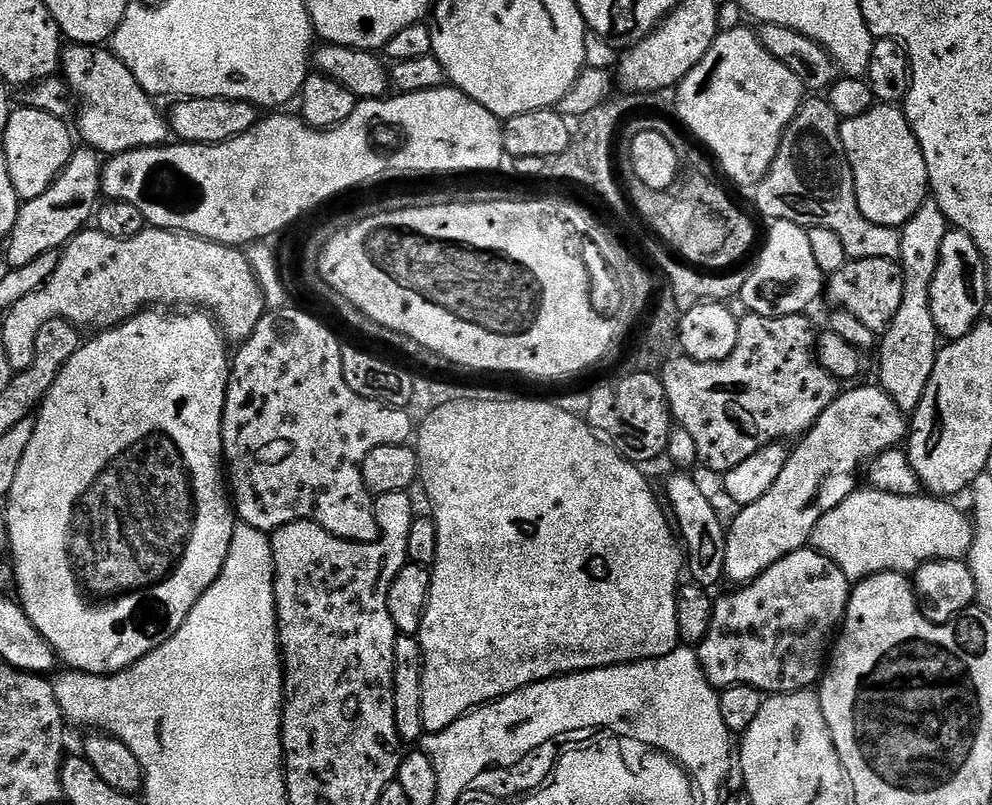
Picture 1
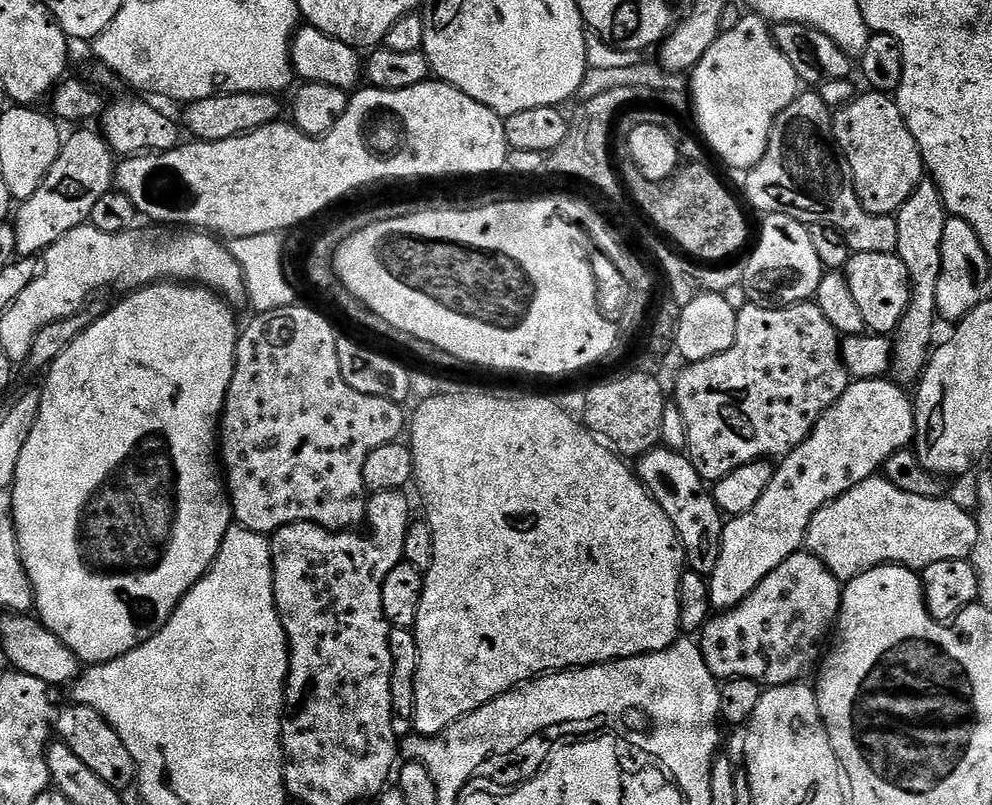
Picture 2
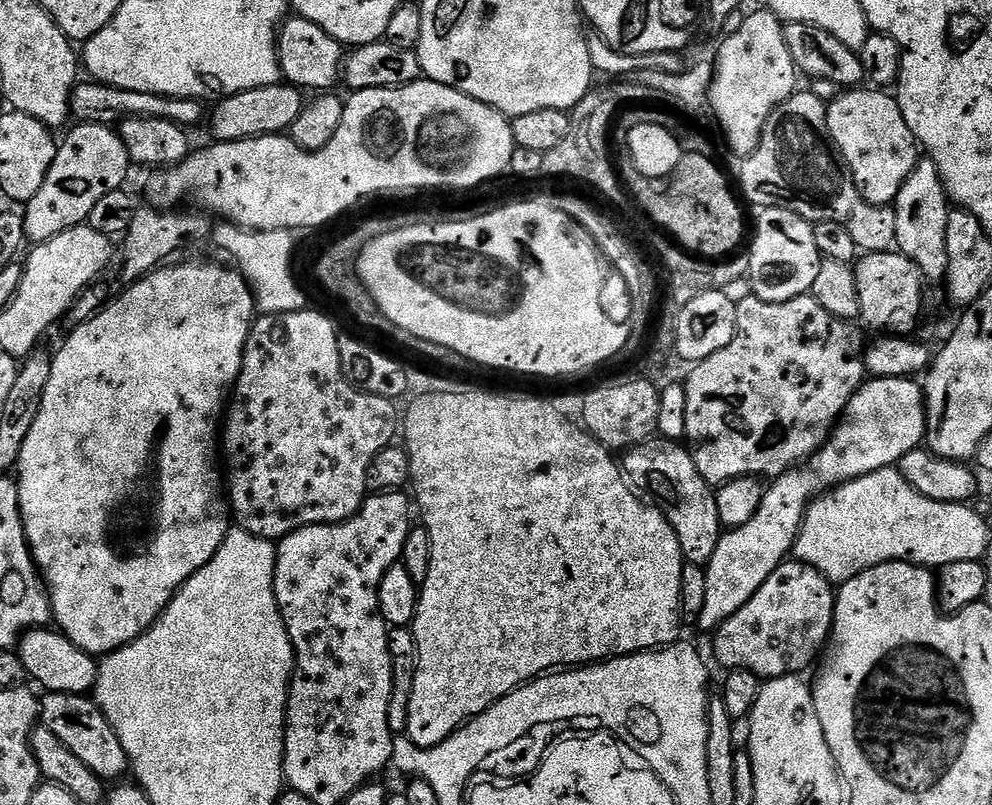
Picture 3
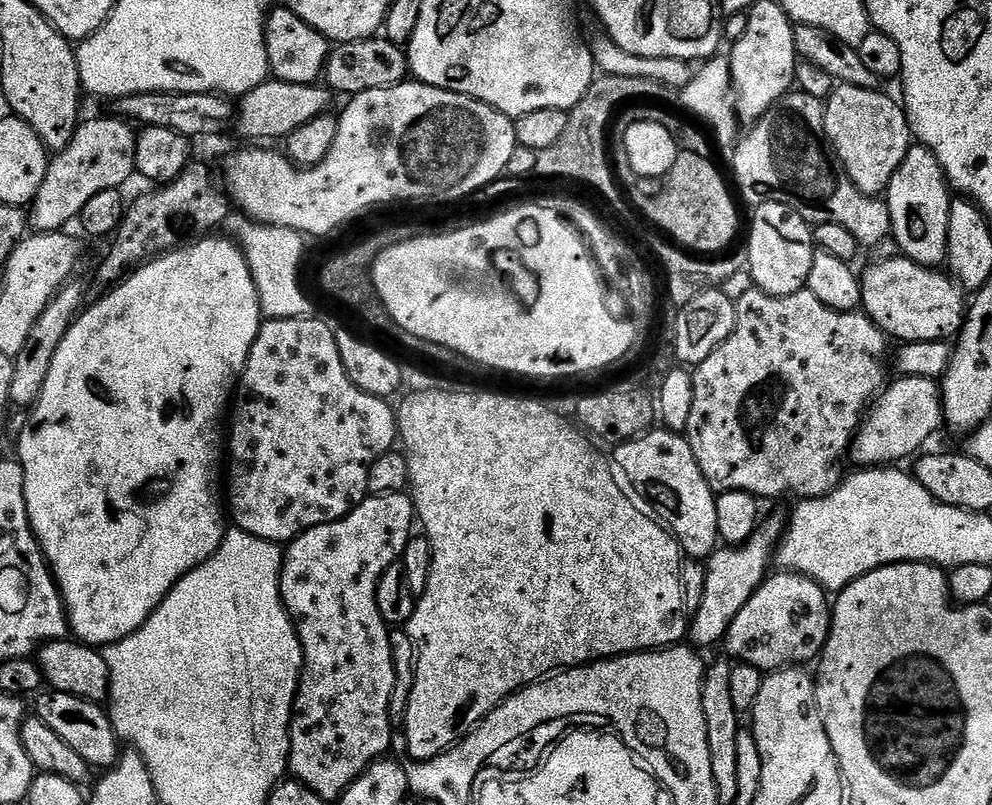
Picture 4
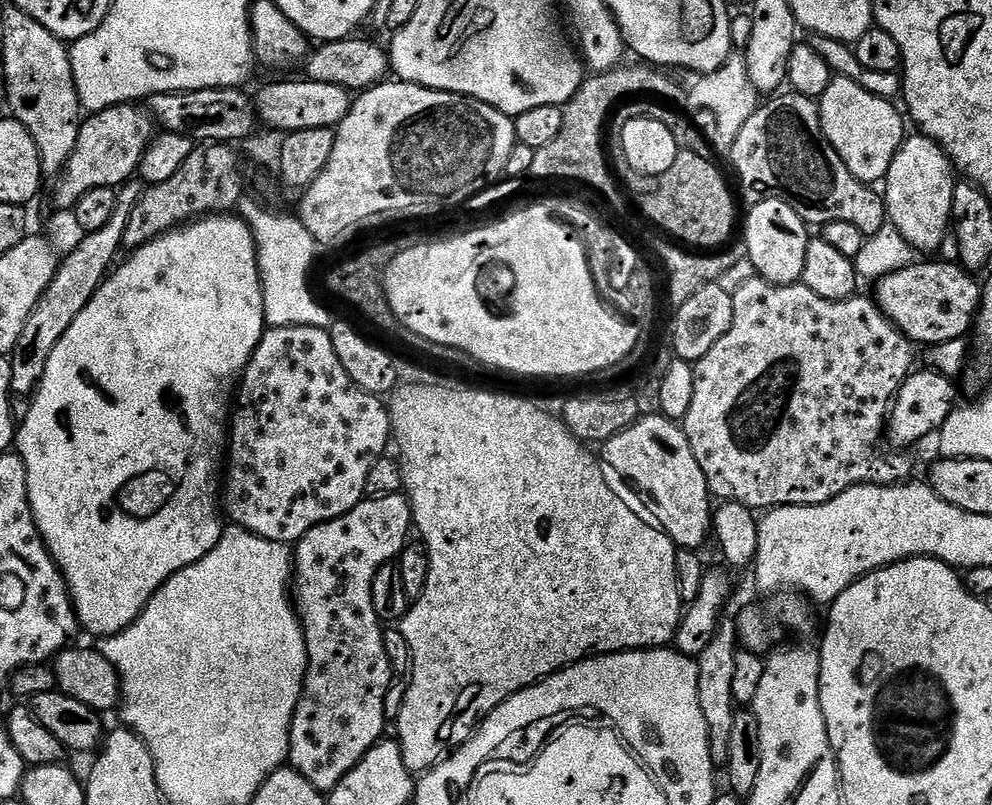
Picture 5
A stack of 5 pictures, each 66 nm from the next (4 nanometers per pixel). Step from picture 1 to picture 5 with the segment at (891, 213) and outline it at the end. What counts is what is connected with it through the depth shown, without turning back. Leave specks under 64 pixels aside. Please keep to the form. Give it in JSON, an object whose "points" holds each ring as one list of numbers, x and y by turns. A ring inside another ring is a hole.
{"points":[[833,75,818,103,824,137,838,150,838,158,846,162,846,170,863,184,879,185,888,175,890,162,894,162,894,154,898,154,906,135,901,109,896,109,893,101,870,94,870,90,858,86,858,82,838,75]]}

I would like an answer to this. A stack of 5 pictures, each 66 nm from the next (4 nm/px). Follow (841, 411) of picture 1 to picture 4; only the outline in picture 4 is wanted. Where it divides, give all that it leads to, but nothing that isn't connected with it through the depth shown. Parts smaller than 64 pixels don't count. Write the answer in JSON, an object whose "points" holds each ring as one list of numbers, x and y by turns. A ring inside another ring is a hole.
{"points":[[900,376,891,384,892,381,876,397,856,429,850,449,850,460,856,466,892,466,900,462,896,460,915,457,925,447,923,444,942,428,944,406,937,381],[776,520,763,521,762,526,757,527,756,532,745,544,735,546,720,546,708,557,706,567,706,586,702,590,702,602,691,613,688,625,687,639,697,649,712,648,719,645,728,633,730,622,750,602,750,598,760,589,766,577,769,575,768,560,773,559,778,547,778,537,782,532,782,524]]}

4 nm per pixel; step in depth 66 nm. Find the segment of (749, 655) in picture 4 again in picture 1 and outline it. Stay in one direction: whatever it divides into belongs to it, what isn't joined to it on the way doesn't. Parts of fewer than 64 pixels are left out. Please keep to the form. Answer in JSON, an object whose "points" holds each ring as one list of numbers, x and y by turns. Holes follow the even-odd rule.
{"points":[[809,546,799,548,794,554,786,554,786,558,774,562,774,566,770,566,770,570,766,570,758,578,751,580,749,584,728,591,732,592,726,593,721,600,719,597,713,603,710,630,703,642,698,646,700,665,706,674,706,678,711,682,712,687,717,690,723,690,735,684,745,684,765,694,802,692,811,689,823,677,826,667,826,657,830,652,830,645,833,643,834,637,837,635,838,629,844,619,844,611,848,605,848,594,850,591,850,581,846,578,846,574,842,574,842,570,838,570,838,566,834,566,834,562,830,562,830,558,826,558,821,552]]}

